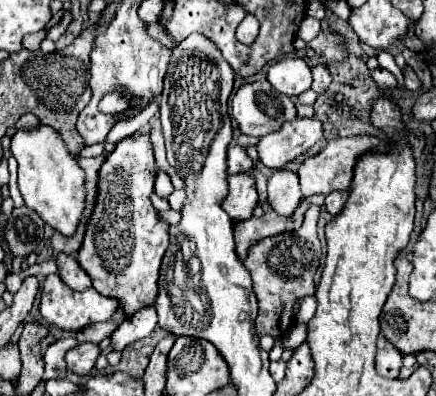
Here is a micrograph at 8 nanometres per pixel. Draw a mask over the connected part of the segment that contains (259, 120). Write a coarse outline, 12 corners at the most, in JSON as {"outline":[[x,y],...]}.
{"outline":[[268,80],[232,98],[242,134],[262,138],[296,118],[296,106]]}

